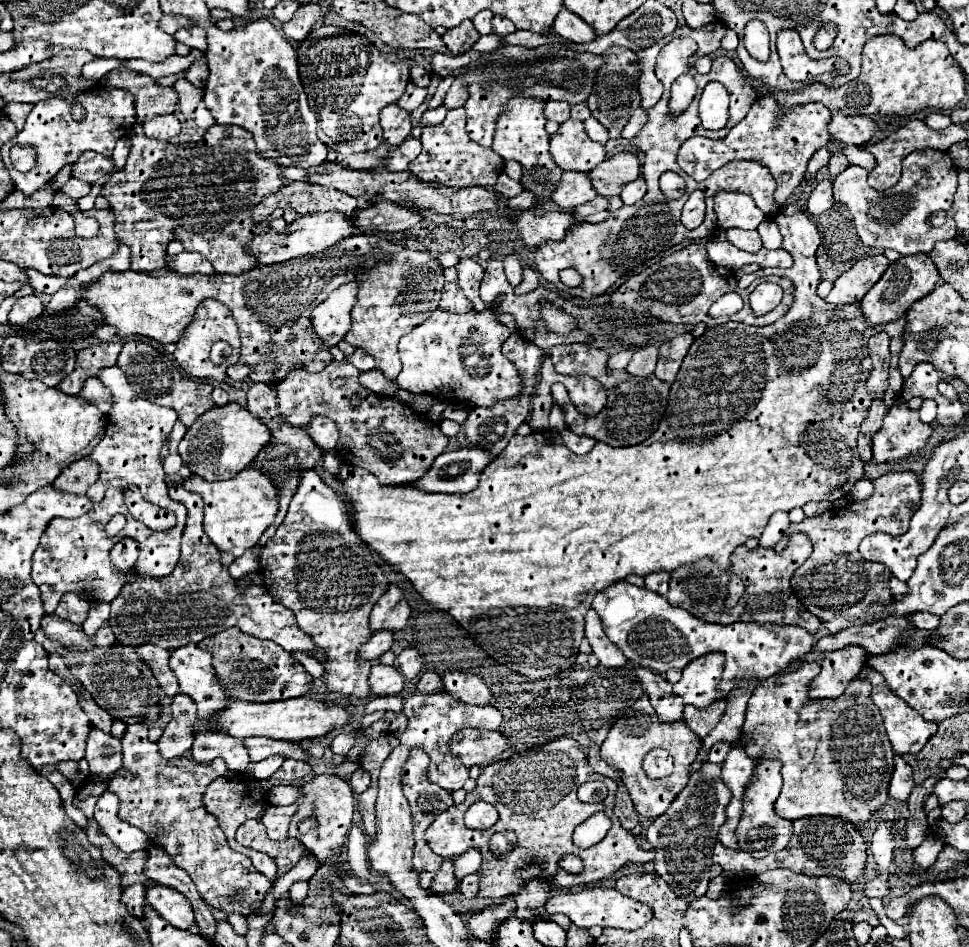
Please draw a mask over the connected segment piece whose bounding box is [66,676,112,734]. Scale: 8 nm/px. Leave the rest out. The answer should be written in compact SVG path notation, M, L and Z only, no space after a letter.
M72 676L72 678L66 678L66 682L68 682L70 686L76 686L78 696L80 696L80 706L82 706L82 710L88 714L90 724L92 724L92 726L96 726L98 730L102 730L102 732L110 734L112 716L110 716L106 710L102 710L102 708L94 702L94 698L92 698L84 688L82 688L82 684L80 684L74 676Z

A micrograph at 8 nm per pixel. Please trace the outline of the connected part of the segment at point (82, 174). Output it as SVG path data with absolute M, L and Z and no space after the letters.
M84 152L78 162L74 164L72 168L72 176L88 182L88 184L94 184L96 180L104 178L106 174L112 174L116 170L114 166L114 160L110 156L102 156L102 154L96 154L96 152Z

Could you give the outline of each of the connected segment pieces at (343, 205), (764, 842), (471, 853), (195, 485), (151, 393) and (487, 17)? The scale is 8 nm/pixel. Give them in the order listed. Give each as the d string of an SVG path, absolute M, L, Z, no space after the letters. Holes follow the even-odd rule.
M292 182L290 190L282 186L272 196L266 196L260 204L252 206L252 220L256 224L264 222L258 218L268 218L276 208L284 208L290 202L290 208L294 208L298 214L318 214L318 212L344 212L352 214L356 210L356 198L326 186L312 186L308 182Z
M764 760L758 764L754 774L758 780L744 792L744 812L742 812L740 824L736 828L736 836L738 836L740 850L750 852L754 858L764 858L764 856L788 846L788 842L792 838L792 822L780 818L774 812L774 800L778 798L780 788L782 788L780 762Z
M466 850L462 856L456 858L456 878L464 878L470 872L476 872L482 864L482 854L480 850Z
M252 466L242 472L240 482L234 480L220 480L220 482L206 482L200 476L190 476L184 480L184 488L190 492L198 492L204 500L204 532L214 542L214 546L222 552L240 556L244 550L258 544L262 532L272 524L278 506L276 506L276 490L272 490L272 482L264 478ZM238 488L238 490L236 490ZM240 492L240 496L234 496Z
M126 340L124 346L122 346L122 352L118 356L118 366L124 370L126 378L130 380L128 384L132 386L132 390L154 402L154 404L160 404L160 406L168 406L168 408L174 408L178 412L178 418L190 428L194 424L194 420L204 414L208 408L214 406L212 398L210 398L210 392L212 392L212 384L204 382L196 382L192 378L188 378L180 366L176 366L176 360L170 358L168 354L156 350L154 346L150 346L148 342L142 342L142 340Z
M482 10L482 12L478 12L476 16L474 16L474 26L476 26L476 30L480 32L480 34L490 34L492 32L492 12L490 10Z

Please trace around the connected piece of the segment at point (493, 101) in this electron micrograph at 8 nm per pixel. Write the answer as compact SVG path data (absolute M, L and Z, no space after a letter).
M554 28L542 32L544 36L556 38L554 42L542 44L538 48L524 48L524 46L502 46L492 52L476 52L474 48L466 50L464 54L436 54L430 62L434 74L440 76L454 76L454 70L462 68L462 82L468 88L468 100L464 104L468 124L468 136L482 144L492 146L492 136L496 130L496 120L504 110L504 102L516 96L524 98L538 98L538 100L564 100L568 104L586 102L594 78L600 66L606 62L602 54L588 54L580 50L572 50L570 44L560 42Z

